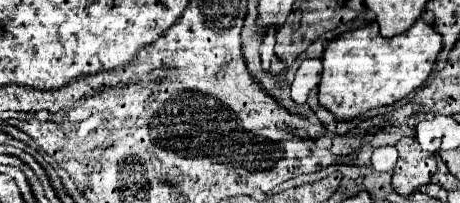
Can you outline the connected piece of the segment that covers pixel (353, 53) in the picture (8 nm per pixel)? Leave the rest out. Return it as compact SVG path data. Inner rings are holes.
M419 18L407 32L393 38L383 38L375 22L345 32L325 48L319 102L331 110L337 120L351 120L371 108L393 104L429 78L441 48L441 34L423 18Z

